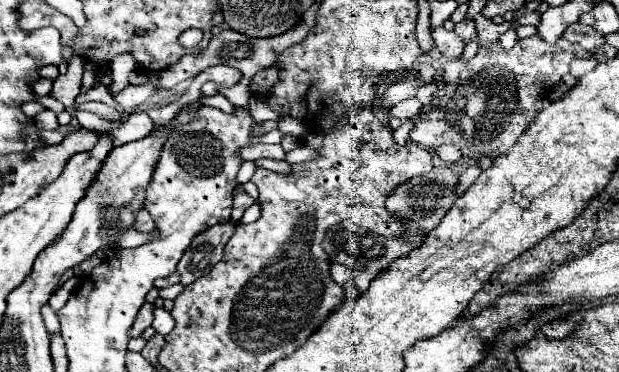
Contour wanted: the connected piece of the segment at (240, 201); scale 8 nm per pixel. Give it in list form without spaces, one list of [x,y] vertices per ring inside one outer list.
[[[237,187],[235,193],[233,193],[233,213],[231,213],[231,221],[233,221],[233,223],[239,223],[241,217],[243,217],[243,211],[245,211],[249,205],[253,205],[253,199],[251,199],[241,187]]]

